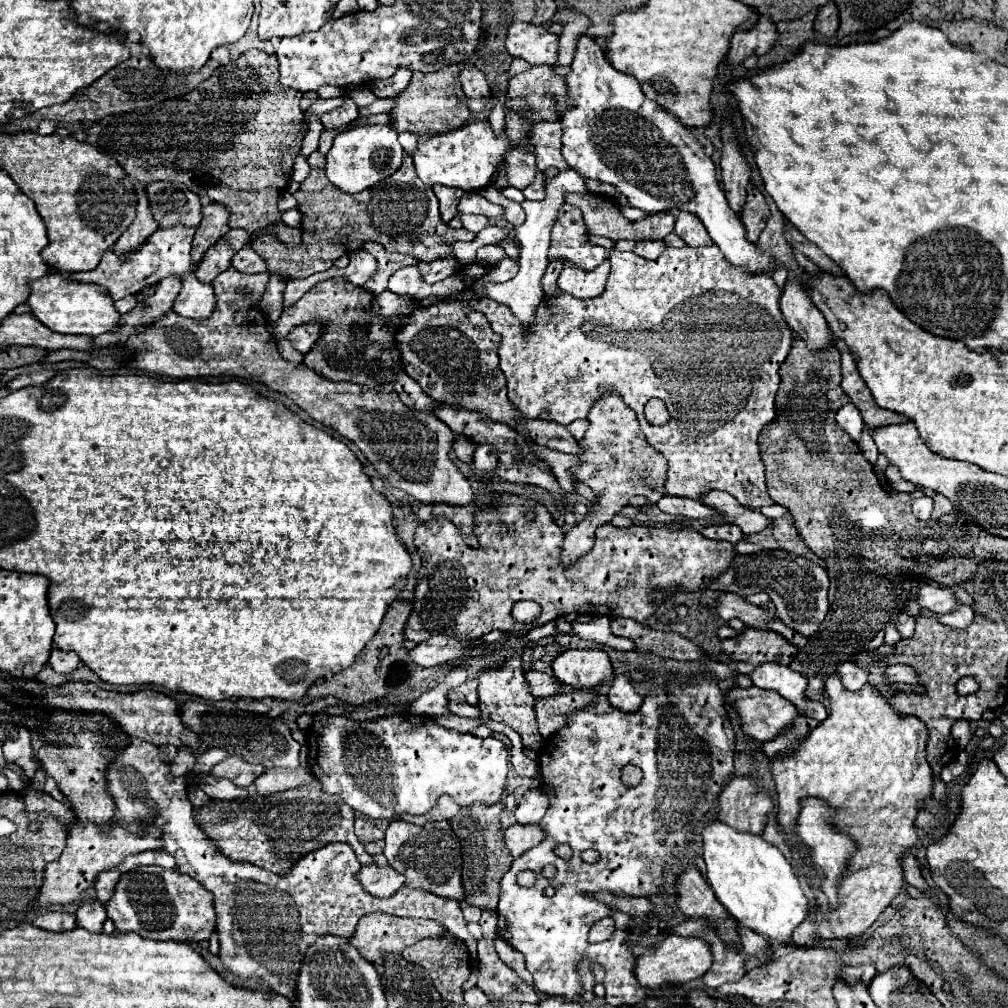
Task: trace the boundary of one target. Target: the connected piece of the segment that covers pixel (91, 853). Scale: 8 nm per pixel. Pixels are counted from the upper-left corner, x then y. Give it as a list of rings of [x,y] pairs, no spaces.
[[[75,824],[69,830],[67,846],[63,848],[59,860],[49,862],[45,868],[45,882],[43,882],[37,904],[39,908],[49,908],[49,904],[53,906],[73,904],[77,898],[83,896],[87,886],[95,884],[95,878],[103,868],[117,866],[129,854],[157,850],[157,848],[161,848],[161,832],[157,832],[157,828],[151,828],[151,830],[145,828],[145,836],[137,836],[135,832],[125,832],[121,824],[107,824],[105,828],[97,824],[85,824],[81,828],[81,824]]]

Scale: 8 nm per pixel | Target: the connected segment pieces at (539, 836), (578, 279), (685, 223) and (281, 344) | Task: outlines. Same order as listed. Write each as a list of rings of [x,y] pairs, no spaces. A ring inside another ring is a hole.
[[[513,824],[505,830],[505,844],[513,858],[519,858],[529,848],[537,846],[545,838],[545,832],[541,832],[539,824]]]
[[[563,260],[563,270],[559,274],[557,284],[561,290],[569,292],[575,298],[595,298],[605,290],[607,276],[609,276],[609,260],[605,260],[593,272],[573,268],[573,264]]]
[[[679,212],[677,224],[675,224],[675,234],[685,240],[687,246],[711,246],[713,240],[707,236],[705,226],[697,216],[689,212]]]
[[[282,338],[277,342],[280,355],[289,362],[302,363],[304,355],[297,351],[287,338]]]

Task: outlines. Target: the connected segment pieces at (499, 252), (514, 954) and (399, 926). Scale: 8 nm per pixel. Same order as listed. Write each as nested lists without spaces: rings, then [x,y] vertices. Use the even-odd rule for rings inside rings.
[[[483,246],[477,250],[477,264],[485,264],[485,266],[493,266],[501,256],[503,256],[503,248],[499,246]]]
[[[495,940],[495,948],[497,948],[497,954],[499,954],[499,958],[511,968],[511,970],[515,970],[527,984],[533,984],[533,980],[531,980],[531,974],[527,972],[527,968],[525,968],[525,960],[523,960],[523,954],[521,952],[517,952],[511,944],[507,944],[505,940]]]
[[[373,912],[373,914],[365,914],[359,924],[357,924],[357,932],[355,936],[349,940],[357,950],[359,954],[369,960],[377,972],[381,974],[383,972],[383,956],[389,954],[389,952],[395,952],[395,954],[401,954],[401,950],[405,946],[411,946],[419,940],[425,940],[425,938],[431,938],[431,936],[437,936],[437,934],[443,934],[445,928],[433,920],[425,920],[425,918],[399,918],[399,916],[391,916],[391,914],[383,914],[383,912]]]

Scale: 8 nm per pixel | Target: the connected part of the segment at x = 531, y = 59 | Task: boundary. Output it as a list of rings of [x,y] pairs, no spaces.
[[[513,22],[505,40],[505,48],[511,56],[523,58],[531,65],[556,65],[558,44],[559,36],[529,22]]]

